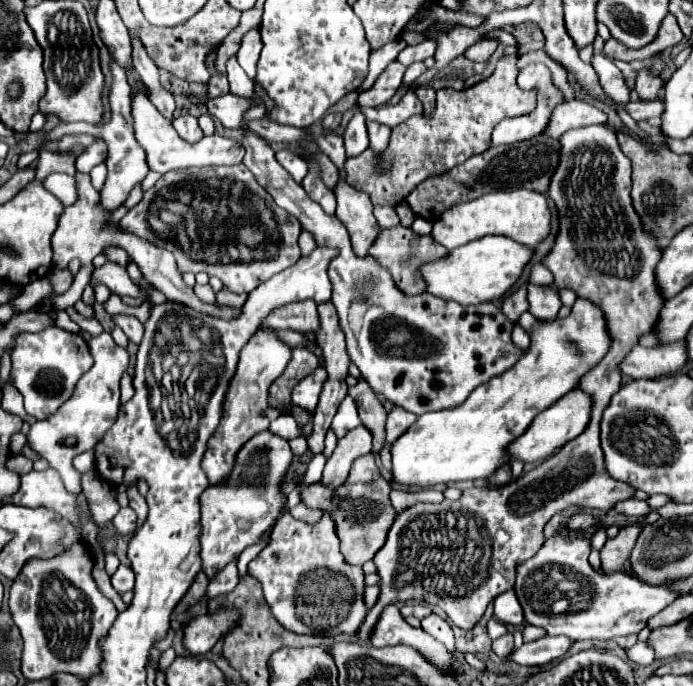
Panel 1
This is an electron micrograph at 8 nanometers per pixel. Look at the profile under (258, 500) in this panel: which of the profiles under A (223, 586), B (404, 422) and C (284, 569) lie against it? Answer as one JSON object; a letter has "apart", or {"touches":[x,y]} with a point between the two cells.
{"A":{"touches":[222,567]},"B":"apart","C":{"touches":[278,517]}}

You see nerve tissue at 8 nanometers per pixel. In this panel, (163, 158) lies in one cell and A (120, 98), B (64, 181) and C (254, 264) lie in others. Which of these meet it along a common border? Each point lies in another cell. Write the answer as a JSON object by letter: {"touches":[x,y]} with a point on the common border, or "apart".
{"A":{"touches":[134,135]},"B":"apart","C":{"touches":[202,166]}}

